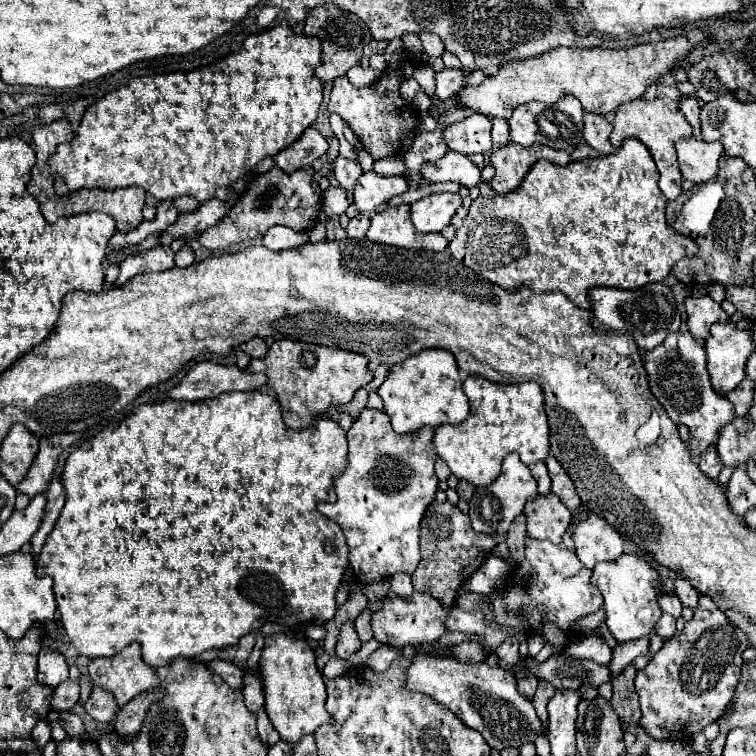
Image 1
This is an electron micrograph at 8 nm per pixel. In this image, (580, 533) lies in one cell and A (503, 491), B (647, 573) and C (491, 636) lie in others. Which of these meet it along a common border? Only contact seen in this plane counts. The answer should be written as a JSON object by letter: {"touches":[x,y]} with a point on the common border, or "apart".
{"A":"apart","B":{"touches":[607,561]},"C":{"touches":[581,561]}}

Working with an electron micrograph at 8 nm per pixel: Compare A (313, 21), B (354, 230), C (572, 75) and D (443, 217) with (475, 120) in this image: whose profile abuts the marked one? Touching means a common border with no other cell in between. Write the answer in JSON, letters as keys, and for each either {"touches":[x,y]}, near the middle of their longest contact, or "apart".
{"A":"apart","B":"apart","C":{"touches":[481,113]},"D":"apart"}

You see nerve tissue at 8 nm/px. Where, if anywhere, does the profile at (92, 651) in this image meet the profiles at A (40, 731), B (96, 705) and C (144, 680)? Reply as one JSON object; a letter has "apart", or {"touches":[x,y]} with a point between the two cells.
{"A":"apart","B":"apart","C":{"touches":[127,647]}}

